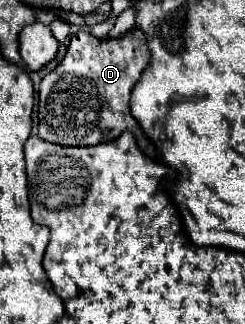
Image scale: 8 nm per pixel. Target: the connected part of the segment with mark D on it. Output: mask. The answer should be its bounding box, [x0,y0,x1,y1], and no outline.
[39,29,157,159]

